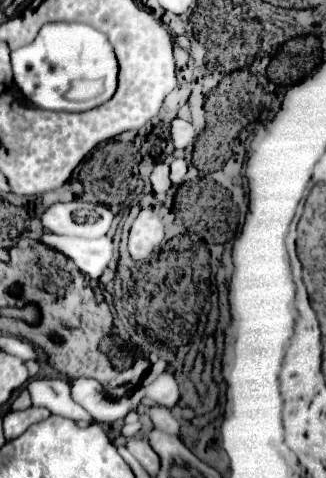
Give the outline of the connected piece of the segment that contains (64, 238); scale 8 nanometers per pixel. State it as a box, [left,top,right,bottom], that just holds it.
[40,233,112,279]

